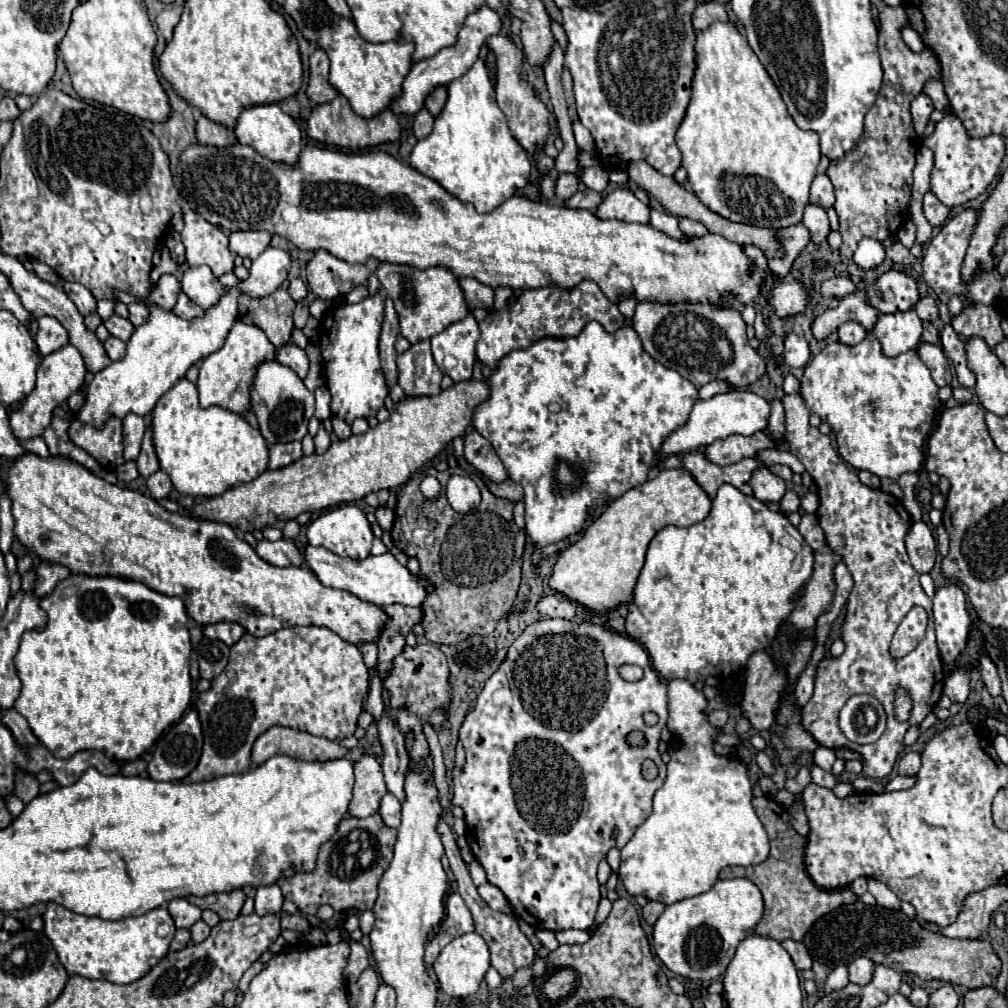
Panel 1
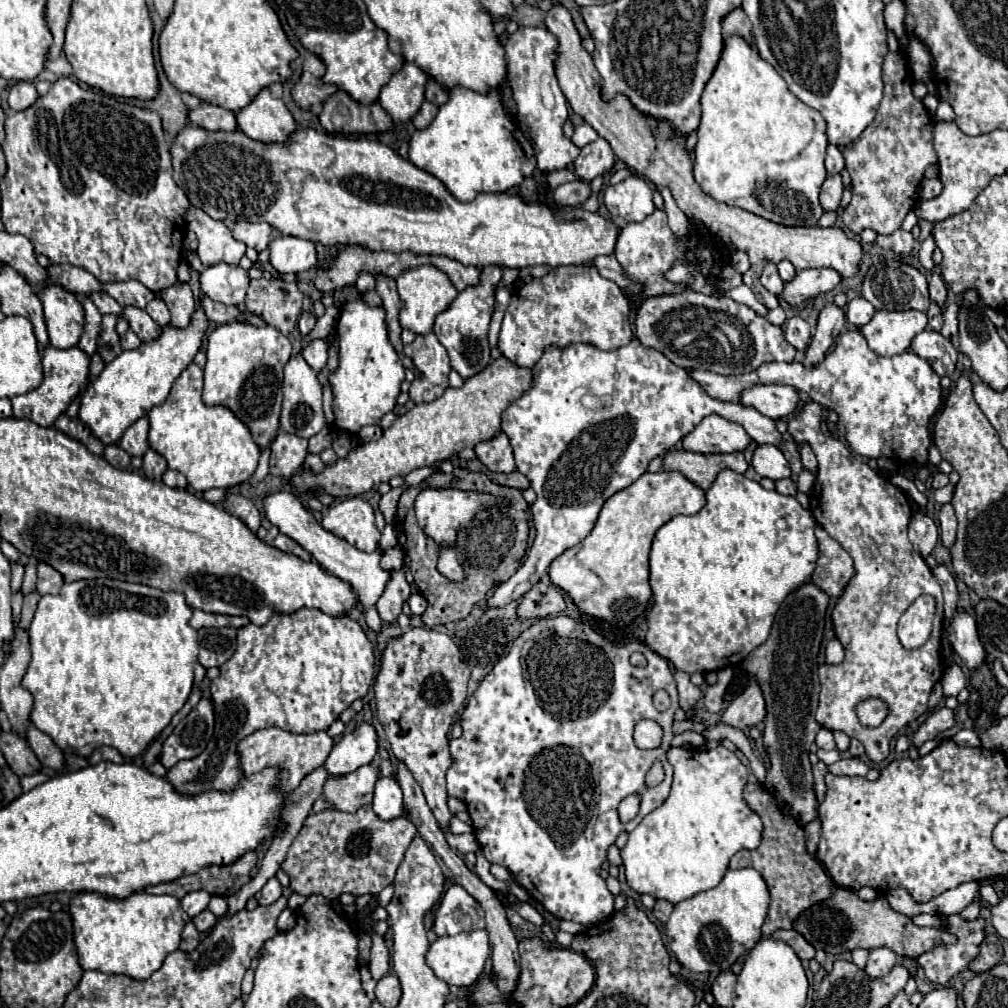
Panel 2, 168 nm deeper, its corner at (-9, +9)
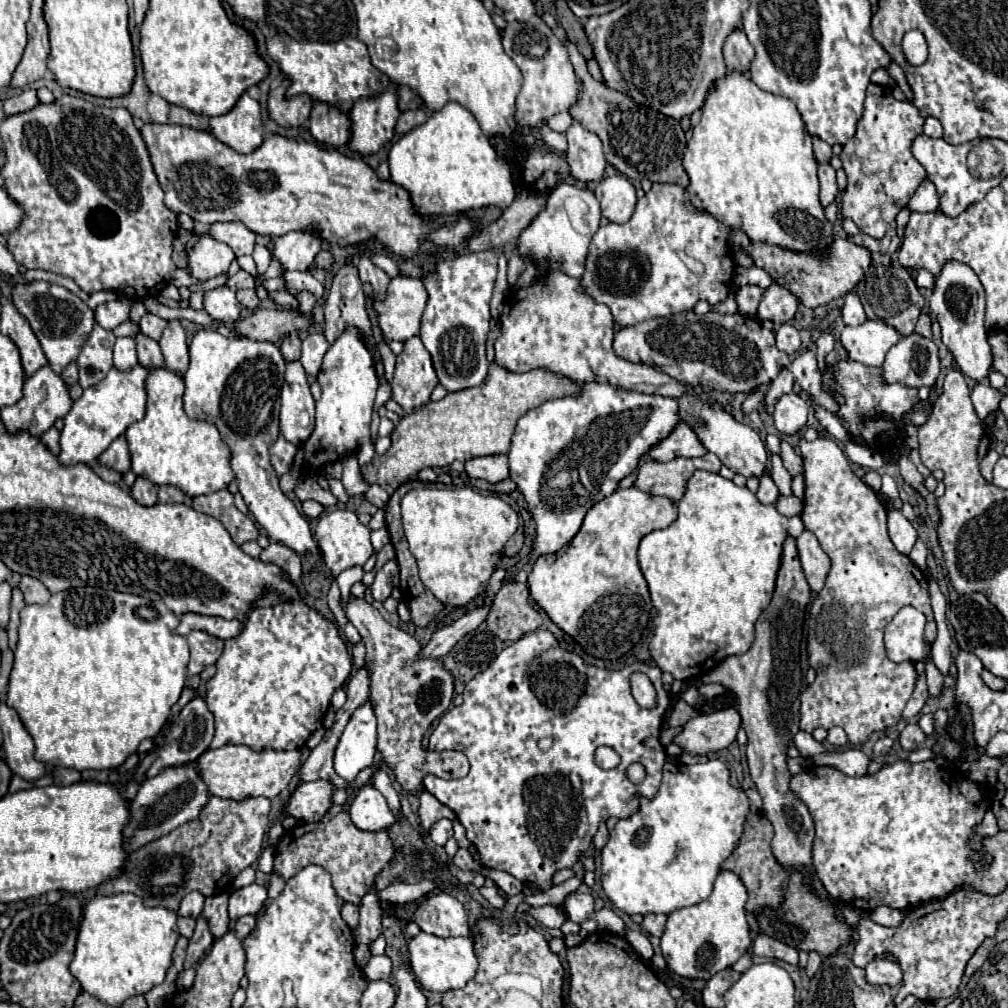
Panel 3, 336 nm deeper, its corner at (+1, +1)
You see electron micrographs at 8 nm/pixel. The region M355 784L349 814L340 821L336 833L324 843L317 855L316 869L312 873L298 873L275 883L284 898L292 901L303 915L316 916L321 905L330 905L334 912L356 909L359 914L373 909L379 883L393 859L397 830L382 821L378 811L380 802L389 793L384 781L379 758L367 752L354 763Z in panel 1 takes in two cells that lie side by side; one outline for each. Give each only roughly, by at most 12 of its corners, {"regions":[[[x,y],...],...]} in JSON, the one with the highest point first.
{"regions":[[[367,752],[354,763],[349,816],[378,813],[389,793],[379,758]],[[345,816],[312,873],[275,885],[305,916],[373,909],[397,830]]]}

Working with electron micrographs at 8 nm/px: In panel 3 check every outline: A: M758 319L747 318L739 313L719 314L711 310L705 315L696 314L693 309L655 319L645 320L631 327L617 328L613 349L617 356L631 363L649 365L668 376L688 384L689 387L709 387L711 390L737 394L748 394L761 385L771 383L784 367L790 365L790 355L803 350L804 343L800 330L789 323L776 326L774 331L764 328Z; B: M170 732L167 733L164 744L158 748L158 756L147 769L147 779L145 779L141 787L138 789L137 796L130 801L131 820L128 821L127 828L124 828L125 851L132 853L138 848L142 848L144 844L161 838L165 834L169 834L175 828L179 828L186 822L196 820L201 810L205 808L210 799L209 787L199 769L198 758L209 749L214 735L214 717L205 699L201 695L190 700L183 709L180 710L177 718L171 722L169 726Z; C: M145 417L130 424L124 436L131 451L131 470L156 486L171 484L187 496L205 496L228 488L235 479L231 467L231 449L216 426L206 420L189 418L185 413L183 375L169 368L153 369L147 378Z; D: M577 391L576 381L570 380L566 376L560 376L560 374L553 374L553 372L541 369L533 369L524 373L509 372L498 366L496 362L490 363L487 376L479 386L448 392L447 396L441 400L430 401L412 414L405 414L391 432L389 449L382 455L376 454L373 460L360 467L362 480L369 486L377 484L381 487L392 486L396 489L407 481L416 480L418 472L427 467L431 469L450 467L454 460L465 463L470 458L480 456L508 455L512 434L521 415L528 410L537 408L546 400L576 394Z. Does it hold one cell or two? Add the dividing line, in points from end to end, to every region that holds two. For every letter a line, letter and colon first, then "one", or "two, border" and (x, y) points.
A: two, border (774, 331), (776, 347), (789, 355)
B: two, border (197, 761), (194, 760), (164, 767), (153, 777), (147, 777)
C: one
D: one

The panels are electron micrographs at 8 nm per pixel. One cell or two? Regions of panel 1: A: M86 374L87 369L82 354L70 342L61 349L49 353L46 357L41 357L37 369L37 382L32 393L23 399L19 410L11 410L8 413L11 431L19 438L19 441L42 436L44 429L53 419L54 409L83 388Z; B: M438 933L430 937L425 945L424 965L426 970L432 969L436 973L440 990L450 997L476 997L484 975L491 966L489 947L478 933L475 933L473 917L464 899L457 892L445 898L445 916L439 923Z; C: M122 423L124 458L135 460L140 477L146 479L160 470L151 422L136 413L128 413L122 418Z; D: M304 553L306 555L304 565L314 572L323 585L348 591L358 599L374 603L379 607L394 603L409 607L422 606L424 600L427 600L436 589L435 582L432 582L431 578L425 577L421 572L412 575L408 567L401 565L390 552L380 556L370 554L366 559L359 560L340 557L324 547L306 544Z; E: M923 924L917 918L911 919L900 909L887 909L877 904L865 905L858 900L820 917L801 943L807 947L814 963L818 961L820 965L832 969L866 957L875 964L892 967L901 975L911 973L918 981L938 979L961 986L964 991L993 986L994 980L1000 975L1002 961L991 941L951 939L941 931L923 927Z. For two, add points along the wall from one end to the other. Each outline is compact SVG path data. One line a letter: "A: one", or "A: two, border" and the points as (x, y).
A: one
B: two, border (474, 932), (464, 932), (451, 940), (439, 952), (433, 961), (432, 967)
C: two, border (147, 421), (140, 452), (134, 459)
D: one
E: one

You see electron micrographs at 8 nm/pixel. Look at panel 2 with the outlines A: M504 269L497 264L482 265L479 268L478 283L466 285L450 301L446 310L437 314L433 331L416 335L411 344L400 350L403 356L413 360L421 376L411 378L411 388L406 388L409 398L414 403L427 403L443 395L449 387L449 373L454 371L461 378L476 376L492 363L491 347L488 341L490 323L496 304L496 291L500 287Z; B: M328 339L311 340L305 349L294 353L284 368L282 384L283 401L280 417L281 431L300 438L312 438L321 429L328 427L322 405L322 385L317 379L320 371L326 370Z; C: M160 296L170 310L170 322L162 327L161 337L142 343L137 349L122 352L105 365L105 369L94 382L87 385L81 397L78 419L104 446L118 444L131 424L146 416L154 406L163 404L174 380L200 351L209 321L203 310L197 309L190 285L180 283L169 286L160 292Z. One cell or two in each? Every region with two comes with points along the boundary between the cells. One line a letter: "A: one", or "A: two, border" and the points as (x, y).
A: two, border (431, 331), (445, 349), (452, 370)
B: two, border (300, 352), (302, 357), (317, 373)
C: two, border (196, 308), (187, 327), (180, 328), (169, 325)

